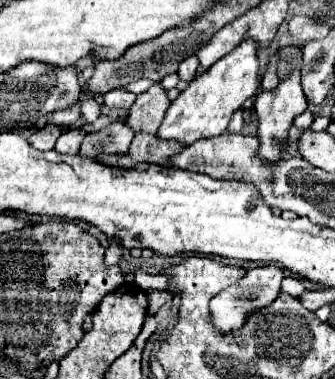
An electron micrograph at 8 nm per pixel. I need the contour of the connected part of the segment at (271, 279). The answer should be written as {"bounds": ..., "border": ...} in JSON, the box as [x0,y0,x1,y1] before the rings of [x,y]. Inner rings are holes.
{"bounds":[210,264,284,334],"border":[[[264,264],[264,266],[258,266],[254,270],[248,270],[240,282],[228,286],[226,290],[218,292],[210,300],[212,326],[216,326],[216,330],[220,334],[236,334],[242,328],[242,324],[246,324],[246,320],[252,312],[266,308],[268,304],[272,304],[272,300],[276,300],[276,296],[280,294],[282,278],[284,278],[284,272],[274,264]]]}

